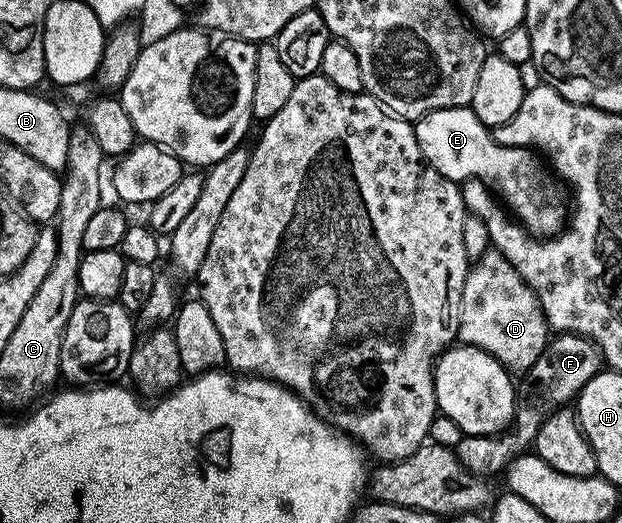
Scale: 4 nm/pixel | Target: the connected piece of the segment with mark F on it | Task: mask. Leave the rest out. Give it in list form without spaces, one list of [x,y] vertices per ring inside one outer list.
[[[556,333],[550,339],[541,352],[537,364],[526,371],[516,385],[516,401],[514,420],[511,430],[498,435],[471,434],[462,435],[458,444],[454,445],[454,451],[464,467],[474,474],[491,478],[492,475],[502,473],[508,463],[517,454],[526,453],[533,445],[541,424],[547,419],[547,415],[554,414],[567,401],[574,399],[580,390],[593,380],[604,369],[603,354],[599,351],[599,345],[591,338],[580,334]]]

